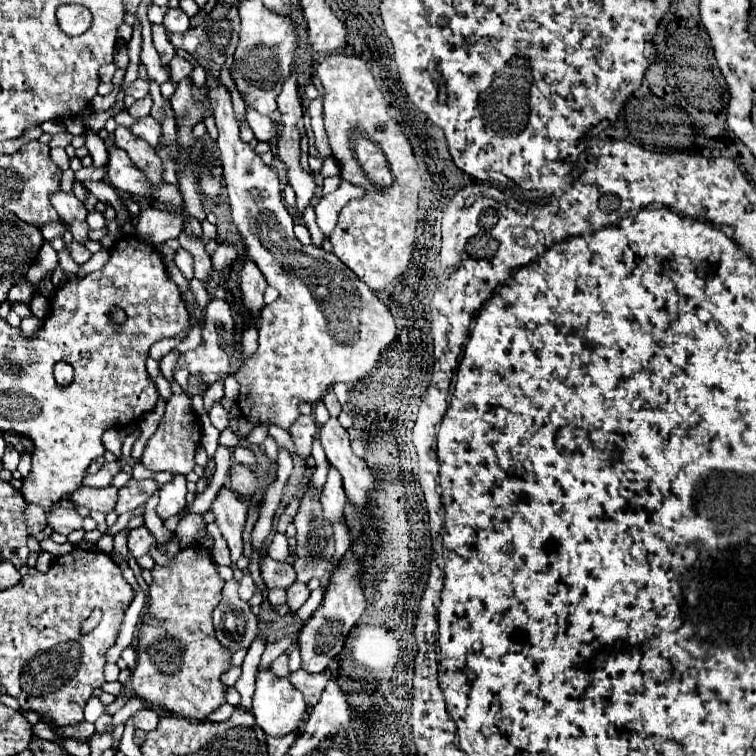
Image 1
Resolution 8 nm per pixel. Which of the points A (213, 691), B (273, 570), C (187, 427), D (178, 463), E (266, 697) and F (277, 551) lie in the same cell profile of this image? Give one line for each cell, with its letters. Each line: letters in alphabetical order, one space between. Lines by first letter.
A
B
C D
E
F

